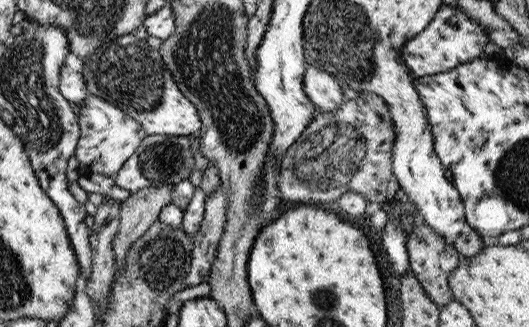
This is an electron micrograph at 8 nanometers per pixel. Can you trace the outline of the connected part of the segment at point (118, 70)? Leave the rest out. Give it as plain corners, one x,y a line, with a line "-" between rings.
132,33
112,36
82,62
79,73
84,80
87,93
123,110
130,118
141,124
146,135
187,136
199,130
201,122
196,107
176,88
159,52
146,45
144,39
138,39

